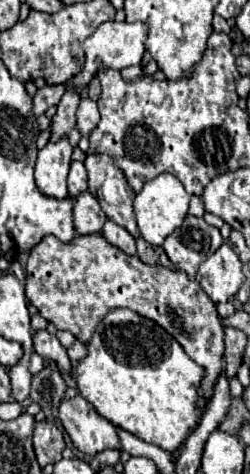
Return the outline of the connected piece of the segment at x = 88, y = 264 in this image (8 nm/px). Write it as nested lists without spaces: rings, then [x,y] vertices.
[[[48,235],[28,255],[26,297],[56,329],[66,329],[84,343],[90,341],[98,321],[116,307],[128,307],[156,321],[182,345],[192,361],[204,367],[198,395],[206,403],[210,401],[214,381],[224,369],[224,327],[214,303],[186,273],[144,265],[138,257],[112,247],[102,235],[78,235],[72,243],[62,243]]]

